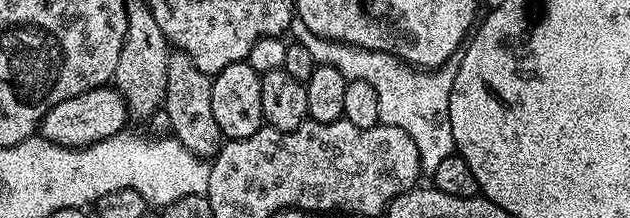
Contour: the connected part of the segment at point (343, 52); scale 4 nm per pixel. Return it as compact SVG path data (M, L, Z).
M295 20L292 25L293 40L308 47L314 62L328 67L336 67L347 81L363 81L376 91L376 100L380 110L379 122L383 125L398 127L416 143L420 155L422 173L432 175L444 159L455 156L452 139L452 119L448 115L448 103L452 95L452 83L458 74L458 61L451 59L435 71L423 71L399 60L393 53L381 53L371 49L361 49L358 45L345 45L342 41L333 41L308 31L304 23Z

